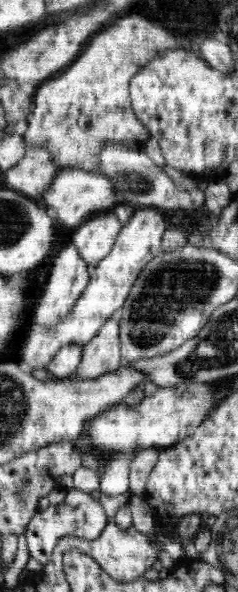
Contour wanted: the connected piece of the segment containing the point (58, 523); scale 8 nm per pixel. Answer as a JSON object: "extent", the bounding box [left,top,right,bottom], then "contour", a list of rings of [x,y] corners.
{"extent":[26,489,107,566],"contour":[[[73,489],[67,491],[64,501],[59,505],[50,505],[46,509],[38,510],[30,519],[26,529],[27,549],[29,558],[32,557],[46,566],[51,562],[53,551],[57,547],[57,542],[65,536],[75,536],[77,540],[97,539],[98,535],[105,529],[107,516],[100,501],[95,501],[91,495],[83,491]]]}

